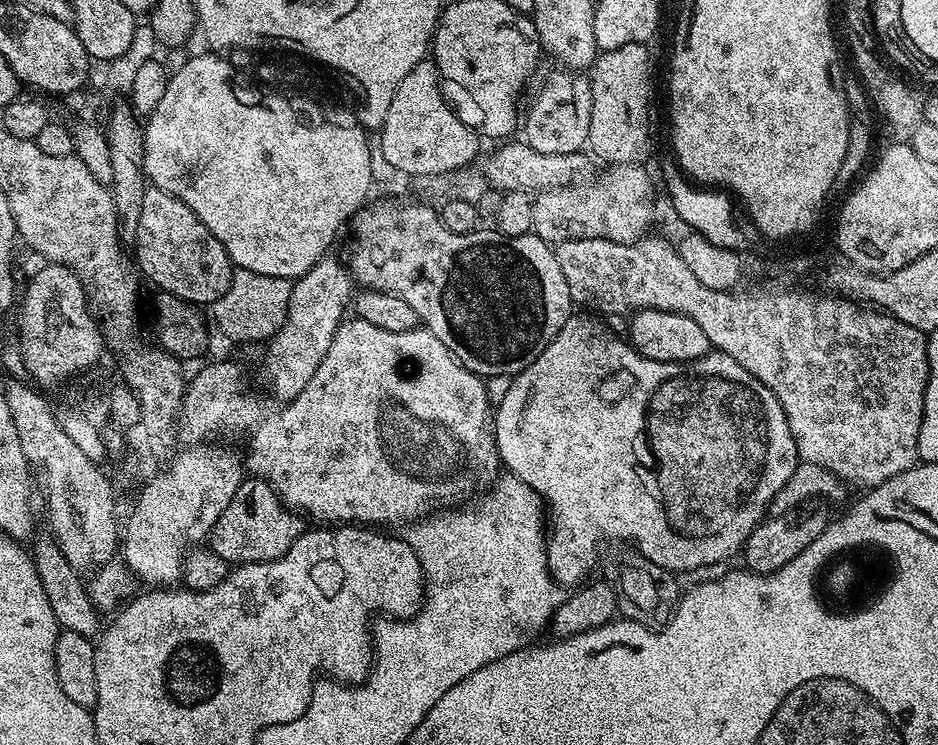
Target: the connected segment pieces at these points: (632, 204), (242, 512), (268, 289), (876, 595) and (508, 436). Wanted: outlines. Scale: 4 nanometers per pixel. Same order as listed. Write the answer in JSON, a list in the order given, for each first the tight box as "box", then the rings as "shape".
[{"box":[531,164,656,246],"shape":[[[614,164],[607,169],[608,180],[596,180],[593,184],[577,182],[565,188],[551,188],[549,192],[539,193],[534,199],[534,222],[531,233],[553,246],[567,240],[582,238],[602,238],[610,242],[629,244],[649,235],[652,219],[656,216],[656,188],[647,167],[638,164]]]},{"box":[210,478,306,566],"shape":[[[245,478],[238,486],[238,494],[230,498],[230,506],[222,510],[222,518],[218,518],[212,528],[210,547],[228,566],[279,560],[306,531],[306,524],[303,522],[305,523],[293,509],[284,507],[280,495],[267,482]]]},{"box":[210,268,293,341],"shape":[[[236,268],[232,274],[230,290],[222,294],[210,312],[216,324],[232,340],[267,341],[282,326],[290,302],[293,281],[283,280],[270,274],[254,274],[254,270]]]},{"box":[812,540,900,616],"shape":[[[860,540],[860,544],[848,544],[848,548],[836,548],[816,568],[812,576],[812,596],[816,596],[816,604],[828,612],[828,616],[860,616],[860,612],[868,612],[896,584],[896,576],[900,576],[900,564],[896,560],[896,552],[885,544],[876,544],[876,540]]]},{"box":[494,315,798,586],"shape":[[[584,315],[588,316],[569,316],[550,346],[546,346],[546,350],[542,350],[542,354],[526,366],[526,370],[512,377],[510,388],[494,408],[494,435],[501,465],[535,490],[544,499],[550,513],[550,527],[546,532],[548,571],[561,586],[576,586],[587,581],[593,575],[592,567],[600,556],[600,536],[608,540],[629,540],[632,543],[629,545],[650,558],[650,562],[677,574],[692,572],[695,568],[708,568],[711,564],[730,559],[735,552],[737,555],[752,531],[765,519],[778,490],[790,482],[798,463],[794,434],[778,398],[750,370],[746,370],[746,366],[734,362],[730,354],[710,350],[705,356],[686,360],[682,364],[658,362],[638,354],[627,339],[619,340],[600,321],[603,319],[599,315]]]}]

